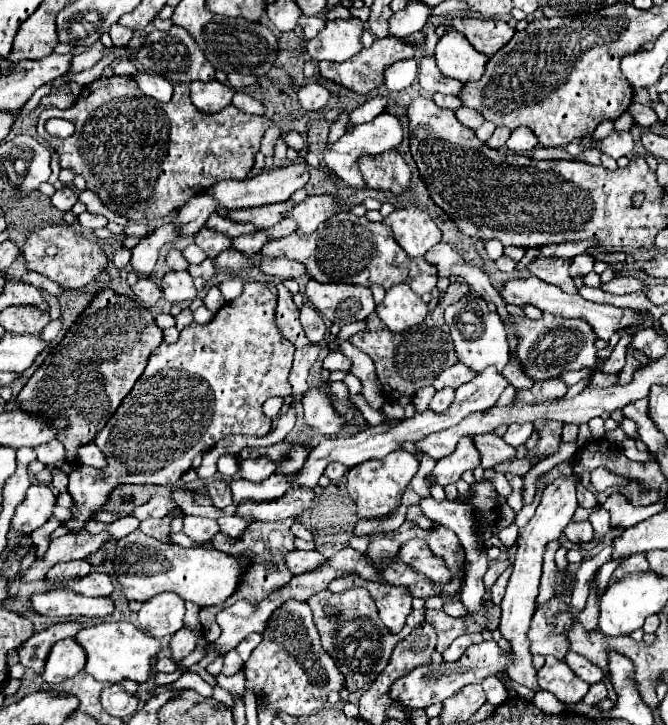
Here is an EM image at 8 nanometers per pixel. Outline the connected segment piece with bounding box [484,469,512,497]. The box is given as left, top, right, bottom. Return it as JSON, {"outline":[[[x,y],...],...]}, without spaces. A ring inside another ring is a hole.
{"outline":[[[487,469],[484,471],[484,477],[493,483],[498,494],[506,497],[512,492],[512,488],[503,473]]]}

